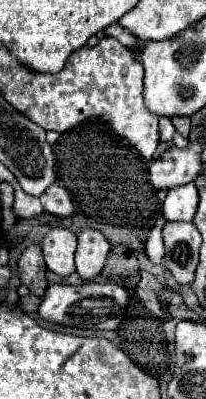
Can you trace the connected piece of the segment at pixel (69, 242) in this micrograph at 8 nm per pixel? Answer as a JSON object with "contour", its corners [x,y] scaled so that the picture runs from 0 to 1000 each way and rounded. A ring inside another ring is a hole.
{"contour":[[[248,571],[209,596],[209,642],[248,682],[286,692],[335,692],[364,682],[364,622],[374,591],[316,571]]]}

